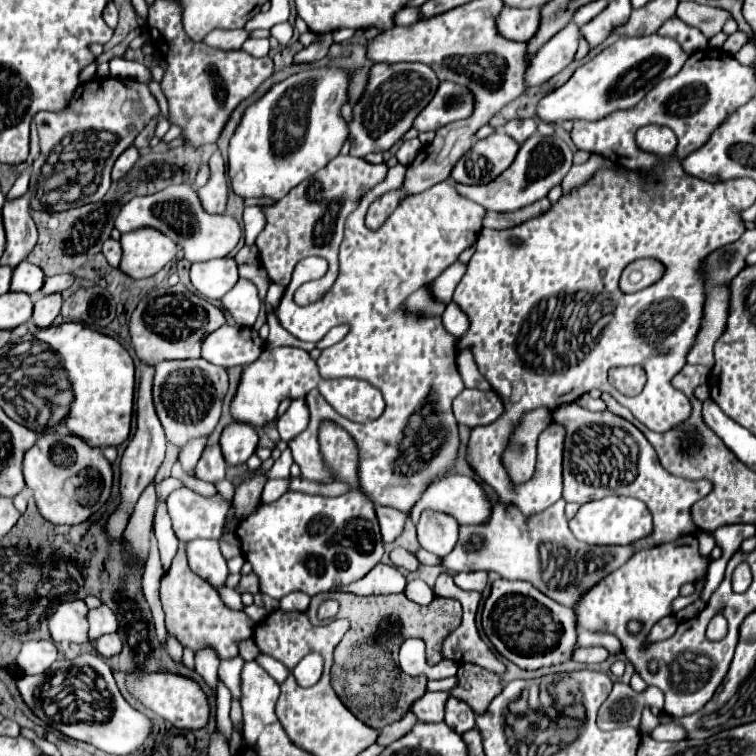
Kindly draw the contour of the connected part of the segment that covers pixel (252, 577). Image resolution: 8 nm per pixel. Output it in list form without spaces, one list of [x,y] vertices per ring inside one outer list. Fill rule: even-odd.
[[[255,573],[243,575],[241,581],[237,583],[235,591],[237,591],[237,593],[251,593],[251,595],[257,595],[257,593],[259,593],[259,581],[257,581],[257,575],[255,575]]]

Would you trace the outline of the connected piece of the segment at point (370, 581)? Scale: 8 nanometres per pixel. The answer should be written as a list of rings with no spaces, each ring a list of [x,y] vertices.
[[[379,563],[363,579],[351,583],[349,587],[335,587],[333,591],[347,591],[359,595],[383,595],[383,593],[401,593],[405,589],[405,577],[397,567]]]

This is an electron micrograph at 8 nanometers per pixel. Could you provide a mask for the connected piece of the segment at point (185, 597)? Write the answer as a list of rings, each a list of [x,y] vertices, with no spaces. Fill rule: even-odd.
[[[179,543],[178,552],[166,573],[167,576],[164,576],[166,581],[162,581],[162,578],[160,582],[159,594],[163,611],[165,611],[167,631],[183,647],[189,647],[193,653],[197,653],[199,649],[211,647],[217,651],[219,659],[231,659],[237,655],[237,643],[253,635],[255,623],[245,613],[231,611],[229,607],[223,605],[219,593],[209,583],[205,583],[205,579],[201,579],[189,569],[183,547],[185,543]]]

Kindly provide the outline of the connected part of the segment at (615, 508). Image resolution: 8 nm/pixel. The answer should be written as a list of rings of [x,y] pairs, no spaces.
[[[605,497],[599,501],[589,501],[579,507],[577,515],[569,521],[569,527],[579,541],[591,545],[625,545],[643,539],[643,535],[653,531],[649,509],[633,497]]]

